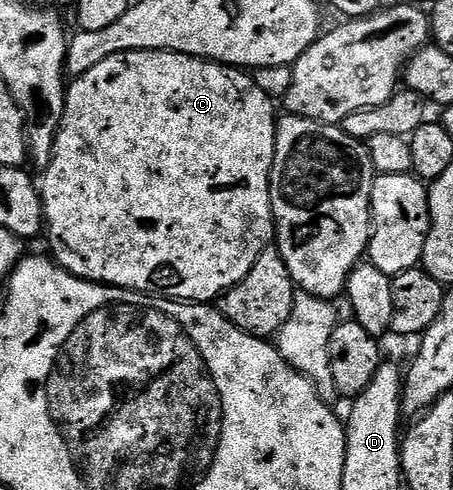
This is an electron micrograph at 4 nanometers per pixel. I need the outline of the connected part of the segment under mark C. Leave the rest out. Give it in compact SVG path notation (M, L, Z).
M130 50L129 52L119 52L101 60L101 64L97 64L97 68L89 68L89 72L85 72L79 78L74 79L66 87L65 97L67 103L63 109L59 134L55 138L51 163L41 174L45 238L51 241L49 254L54 261L58 262L60 266L64 266L71 274L83 278L87 282L102 282L105 286L119 286L122 290L135 290L138 294L153 294L160 300L174 300L188 304L214 303L225 291L232 290L238 282L245 280L245 276L249 276L253 264L257 264L257 260L263 255L264 250L272 245L275 236L275 217L271 211L271 169L275 155L275 132L277 129L276 103L269 96L265 96L265 92L261 92L261 88L257 88L254 77L250 73L222 62L212 62L206 58L194 58L188 54L175 54L172 50Z

